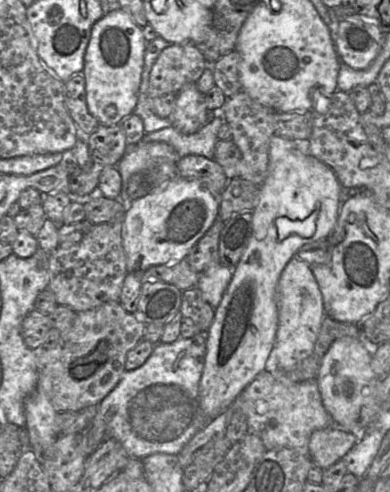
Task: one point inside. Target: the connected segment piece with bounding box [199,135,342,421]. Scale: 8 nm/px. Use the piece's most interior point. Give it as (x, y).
(299, 202)

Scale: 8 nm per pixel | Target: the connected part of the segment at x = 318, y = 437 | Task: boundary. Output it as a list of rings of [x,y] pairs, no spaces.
[[[333,425],[312,432],[307,454],[312,462],[325,470],[340,461],[357,441],[353,433]]]

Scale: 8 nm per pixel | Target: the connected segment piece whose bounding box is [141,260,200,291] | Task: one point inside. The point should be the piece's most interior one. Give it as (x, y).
(180, 274)

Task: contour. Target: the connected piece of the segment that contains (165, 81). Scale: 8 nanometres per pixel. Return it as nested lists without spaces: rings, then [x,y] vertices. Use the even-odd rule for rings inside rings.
[[[192,42],[170,44],[163,49],[153,64],[148,81],[148,102],[153,113],[158,117],[168,118],[180,90],[188,83],[196,83],[207,66],[203,53]]]

